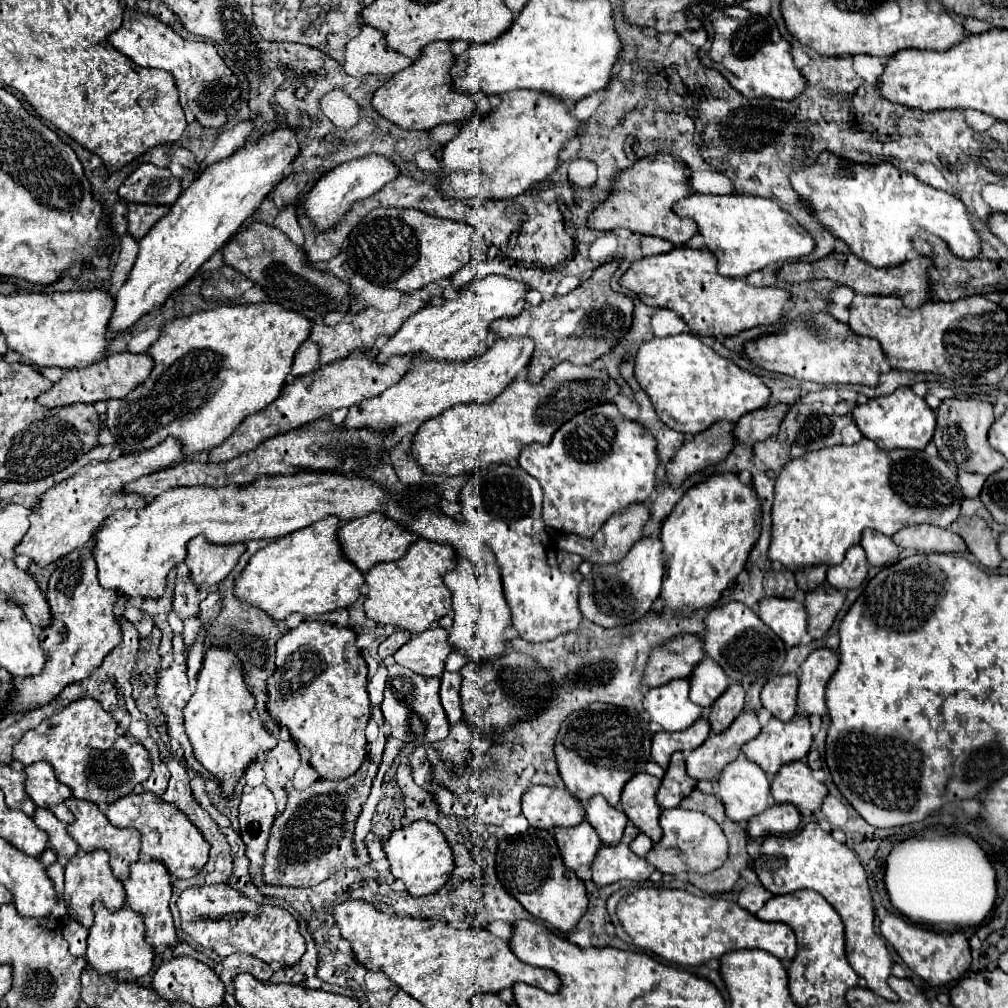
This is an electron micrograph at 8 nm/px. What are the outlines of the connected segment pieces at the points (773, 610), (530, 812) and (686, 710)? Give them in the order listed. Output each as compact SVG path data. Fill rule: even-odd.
M764 598L758 602L760 620L772 628L788 646L800 644L800 640L806 636L808 628L808 614L804 604L792 600L792 598Z
M532 786L522 796L522 814L536 828L576 826L584 820L584 806L566 788Z
M672 680L658 688L650 688L644 696L644 708L650 720L658 722L666 732L690 728L702 716L702 708L688 698L688 690L688 680Z

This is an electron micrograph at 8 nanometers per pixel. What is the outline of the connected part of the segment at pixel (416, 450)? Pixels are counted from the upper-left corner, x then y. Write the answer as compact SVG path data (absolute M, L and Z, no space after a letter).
M562 362L548 370L538 384L520 378L508 384L490 404L452 406L440 416L426 420L414 434L410 454L426 474L434 476L458 476L492 464L510 464L518 460L524 446L532 442L548 444L554 432L572 416L586 408L612 402L616 394L620 394L620 388L606 370Z

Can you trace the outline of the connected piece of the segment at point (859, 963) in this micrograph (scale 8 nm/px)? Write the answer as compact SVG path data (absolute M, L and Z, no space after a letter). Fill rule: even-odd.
M810 822L804 826L802 832L792 836L768 836L762 842L760 856L750 860L750 868L756 872L760 884L770 890L772 894L788 894L792 890L816 890L822 894L828 904L840 914L844 922L844 936L846 936L846 956L852 968L860 978L866 980L868 988L886 1000L896 1000L898 996L886 984L892 958L888 954L886 942L876 936L874 932L874 908L872 908L872 894L866 880L866 872L846 844L836 842L830 832L824 832L818 822Z

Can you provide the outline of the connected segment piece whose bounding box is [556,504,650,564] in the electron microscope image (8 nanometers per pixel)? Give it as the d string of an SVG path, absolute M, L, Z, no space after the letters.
M634 504L630 510L624 510L622 514L610 516L608 522L600 528L600 532L596 532L594 538L584 540L584 538L578 538L576 534L566 534L566 536L560 536L560 540L556 542L556 546L560 550L568 550L568 552L580 554L582 558L590 560L592 564L614 564L614 562L618 562L618 560L624 558L624 554L634 546L634 542L640 540L642 530L644 530L644 526L646 526L648 520L650 520L650 508L648 508L648 504Z

